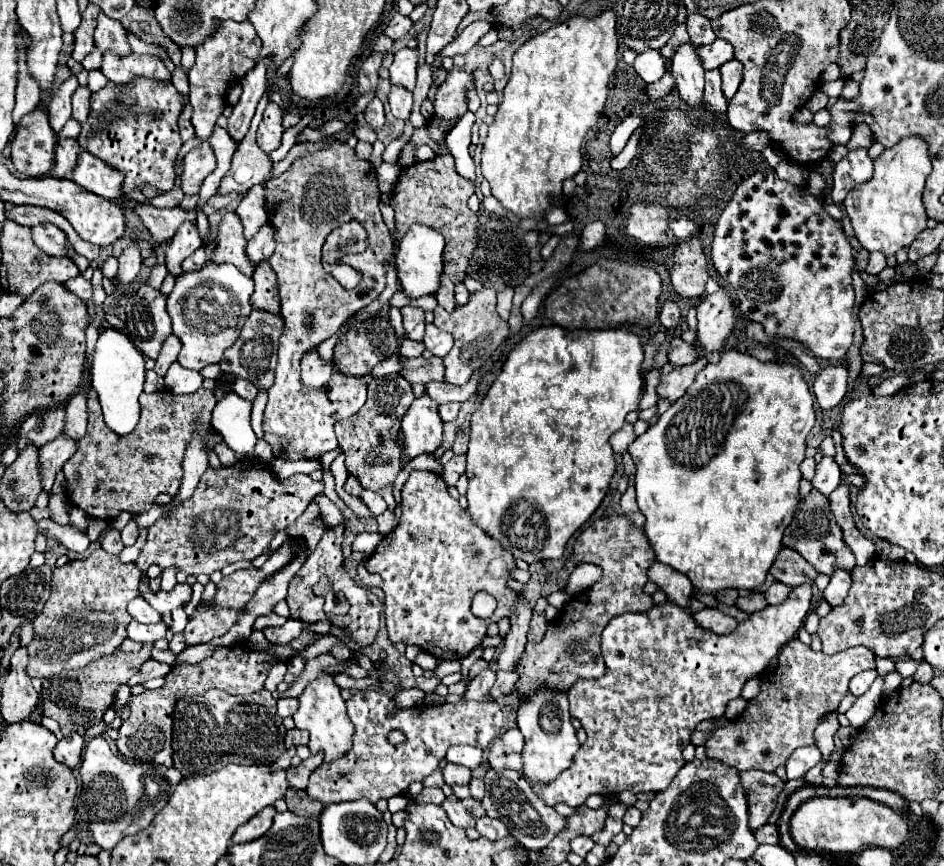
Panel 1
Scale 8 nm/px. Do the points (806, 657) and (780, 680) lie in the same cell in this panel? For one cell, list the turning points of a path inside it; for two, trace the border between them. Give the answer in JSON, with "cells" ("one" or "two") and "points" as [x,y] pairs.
{"cells":"one","points":[[796,671]]}

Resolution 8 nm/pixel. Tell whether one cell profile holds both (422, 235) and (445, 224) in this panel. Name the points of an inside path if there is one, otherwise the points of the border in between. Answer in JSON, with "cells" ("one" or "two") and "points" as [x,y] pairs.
{"cells":"two","points":[[397,243],[400,242],[406,230],[412,224],[427,225],[427,227],[435,229],[444,237],[443,270],[439,290],[434,295]]}

